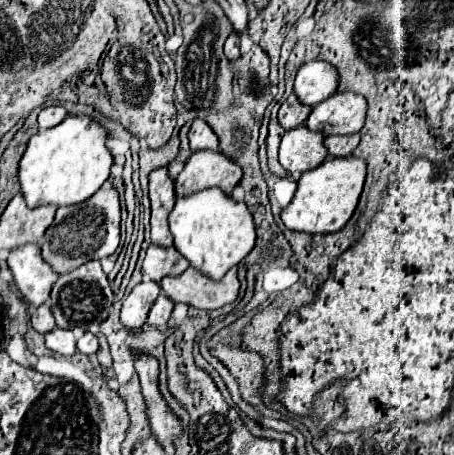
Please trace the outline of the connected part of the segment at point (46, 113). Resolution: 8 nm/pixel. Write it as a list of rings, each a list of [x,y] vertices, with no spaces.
[[[48,106],[38,114],[40,130],[48,130],[52,126],[58,126],[66,118],[66,110],[62,106]]]

